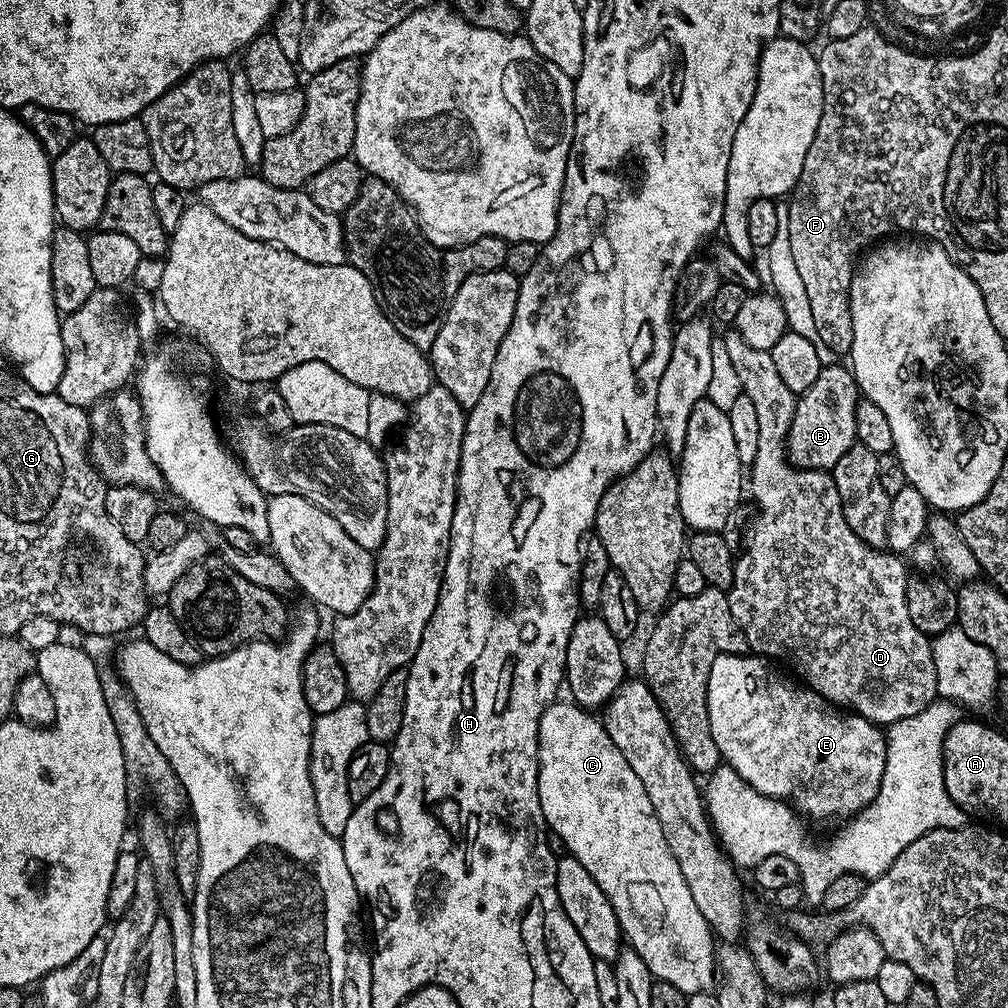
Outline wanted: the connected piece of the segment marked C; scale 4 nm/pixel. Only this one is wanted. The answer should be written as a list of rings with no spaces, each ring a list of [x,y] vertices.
[[[554,702],[545,710],[538,726],[538,798],[544,823],[563,839],[573,858],[582,862],[590,878],[598,882],[602,894],[614,906],[623,939],[646,962],[652,977],[670,982],[670,986],[678,986],[686,994],[709,991],[718,980],[714,933],[690,895],[690,886],[686,886],[686,878],[678,870],[678,858],[666,846],[666,834],[662,834],[658,814],[650,806],[646,786],[642,786],[630,762],[622,758],[622,750],[614,746],[603,723],[597,717],[595,720],[591,711],[575,702],[560,703]]]

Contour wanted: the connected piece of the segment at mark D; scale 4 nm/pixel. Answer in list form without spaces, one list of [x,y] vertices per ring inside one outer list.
[[[735,330],[725,332],[728,333],[723,333],[722,339],[726,346],[726,354],[730,354],[734,374],[738,374],[743,399],[754,402],[754,411],[758,413],[758,454],[750,465],[753,496],[751,499],[758,509],[758,515],[751,525],[750,539],[747,541],[746,550],[741,551],[736,560],[734,582],[726,592],[732,617],[736,619],[738,626],[744,632],[744,637],[748,640],[749,649],[753,653],[765,658],[775,658],[777,661],[785,660],[793,668],[791,671],[803,683],[813,688],[818,695],[826,698],[832,704],[849,712],[856,712],[862,718],[869,720],[870,723],[881,726],[893,724],[902,718],[910,718],[937,699],[932,640],[925,636],[922,630],[918,630],[918,626],[914,626],[914,622],[910,622],[910,610],[906,610],[906,586],[910,579],[910,572],[904,569],[904,564],[900,561],[903,559],[899,555],[888,550],[869,548],[858,538],[858,534],[854,534],[854,530],[850,530],[850,526],[846,526],[846,518],[842,514],[842,498],[838,498],[838,486],[834,486],[832,477],[827,471],[815,468],[793,468],[788,463],[786,445],[788,443],[790,422],[794,418],[794,410],[796,409],[797,393],[790,391],[783,384],[782,378],[778,375],[778,369],[774,366],[774,358],[771,352],[754,350],[754,346],[746,346],[746,342],[742,342],[742,338]]]

